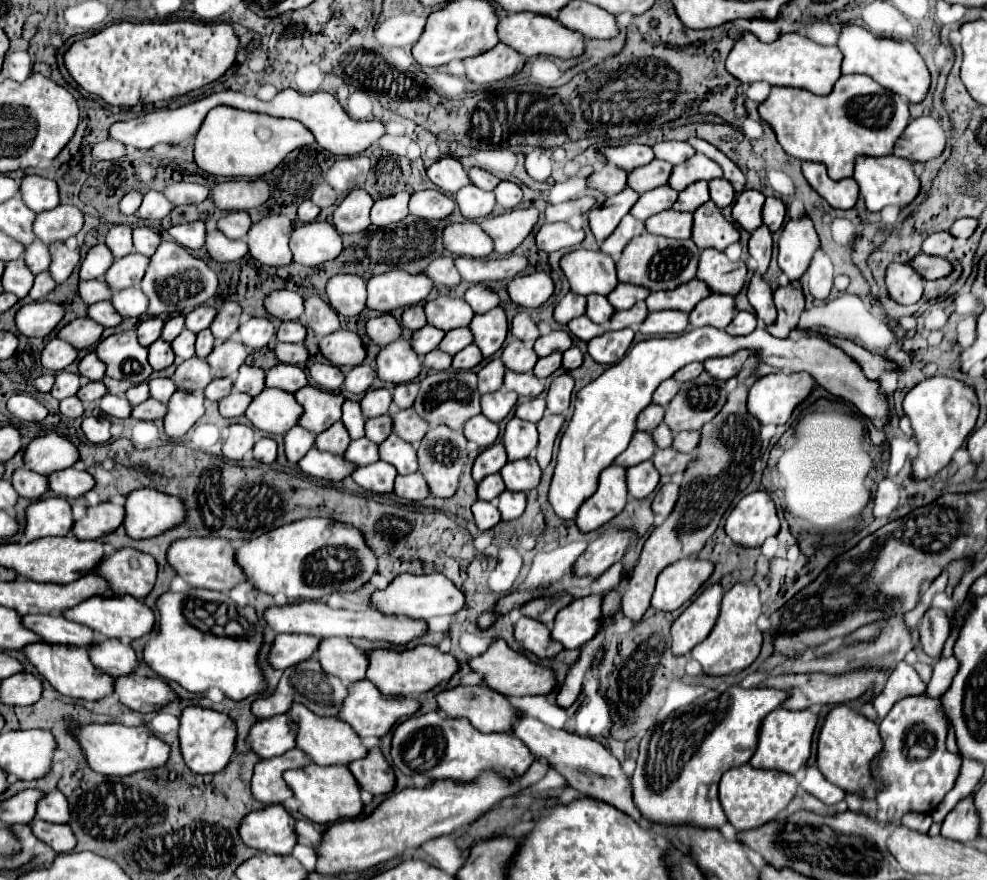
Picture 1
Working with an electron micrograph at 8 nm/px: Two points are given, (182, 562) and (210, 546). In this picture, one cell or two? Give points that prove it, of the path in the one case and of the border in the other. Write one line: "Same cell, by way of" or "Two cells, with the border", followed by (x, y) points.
Same cell, by way of (194, 552)

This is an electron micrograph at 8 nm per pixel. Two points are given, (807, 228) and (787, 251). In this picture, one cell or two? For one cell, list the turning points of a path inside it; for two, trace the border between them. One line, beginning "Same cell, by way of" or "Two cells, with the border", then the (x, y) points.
Same cell, by way of (799, 234)

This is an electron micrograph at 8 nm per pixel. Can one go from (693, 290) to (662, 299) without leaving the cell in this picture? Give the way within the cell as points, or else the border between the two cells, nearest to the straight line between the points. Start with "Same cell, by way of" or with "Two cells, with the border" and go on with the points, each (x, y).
Same cell, by way of (689, 303)

